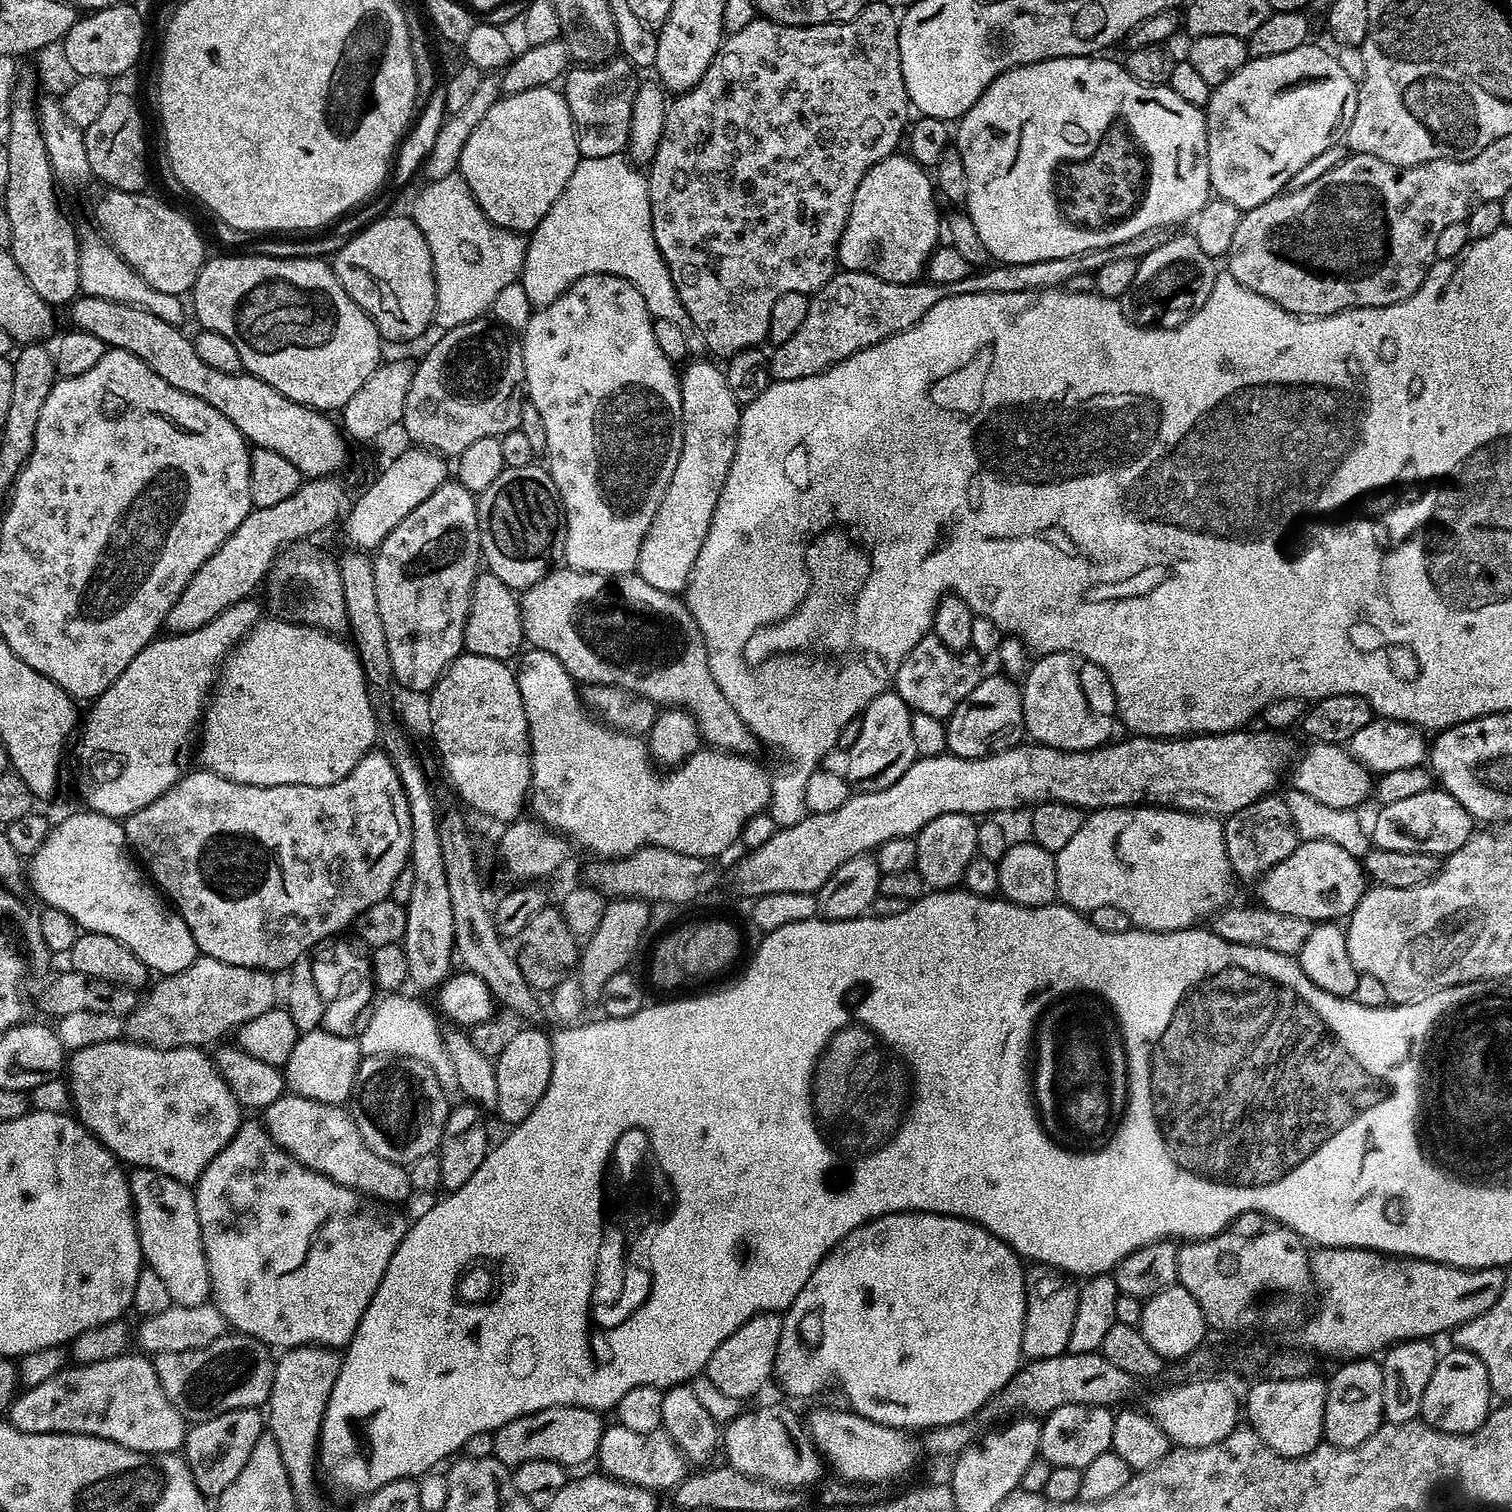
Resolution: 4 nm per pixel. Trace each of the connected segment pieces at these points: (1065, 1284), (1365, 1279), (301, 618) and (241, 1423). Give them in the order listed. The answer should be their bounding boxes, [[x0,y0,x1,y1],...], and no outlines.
[[1022,1266,1081,1361],[1303,1247,1504,1362],[266,542,348,634],[182,1408,266,1498]]

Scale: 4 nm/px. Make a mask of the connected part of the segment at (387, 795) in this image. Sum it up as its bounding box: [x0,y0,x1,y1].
[123,750,410,974]

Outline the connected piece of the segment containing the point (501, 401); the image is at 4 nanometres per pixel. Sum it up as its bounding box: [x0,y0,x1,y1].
[402,318,524,458]

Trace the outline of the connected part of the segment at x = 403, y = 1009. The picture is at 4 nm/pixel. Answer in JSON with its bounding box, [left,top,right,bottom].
[358,995,457,1093]

